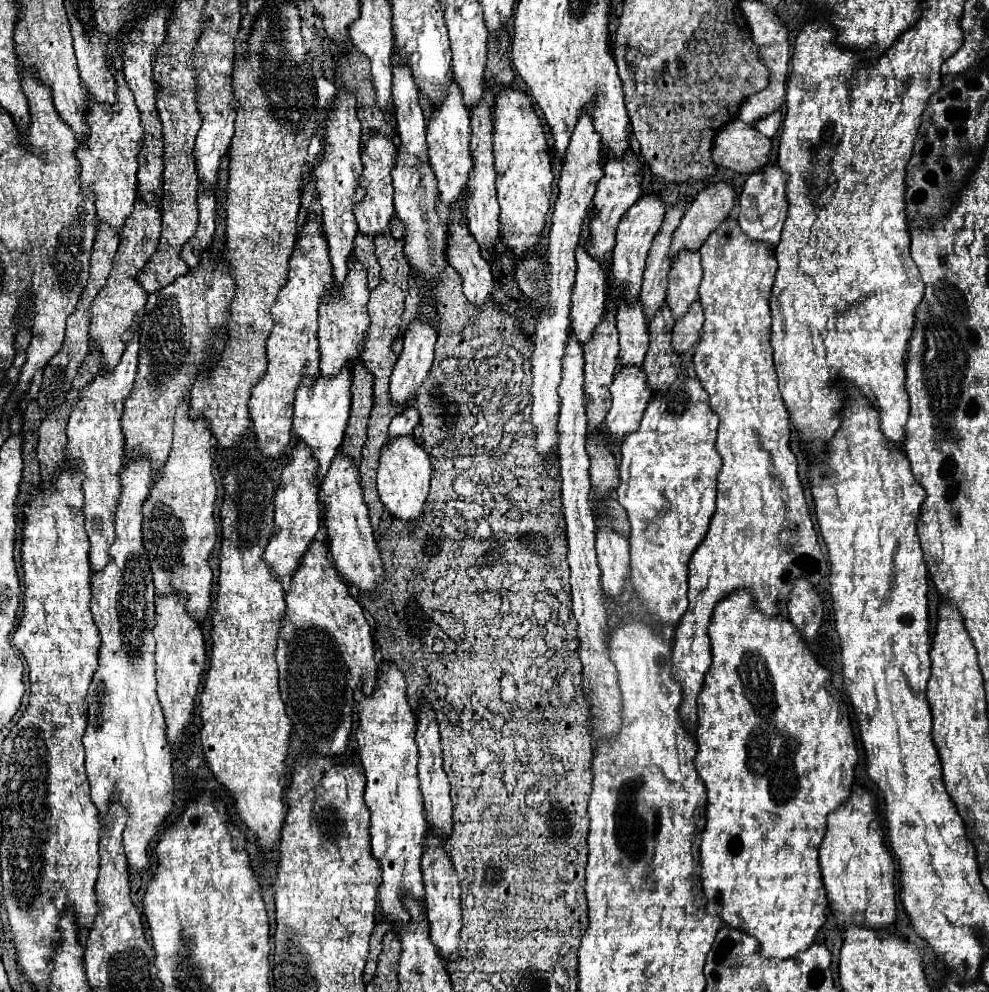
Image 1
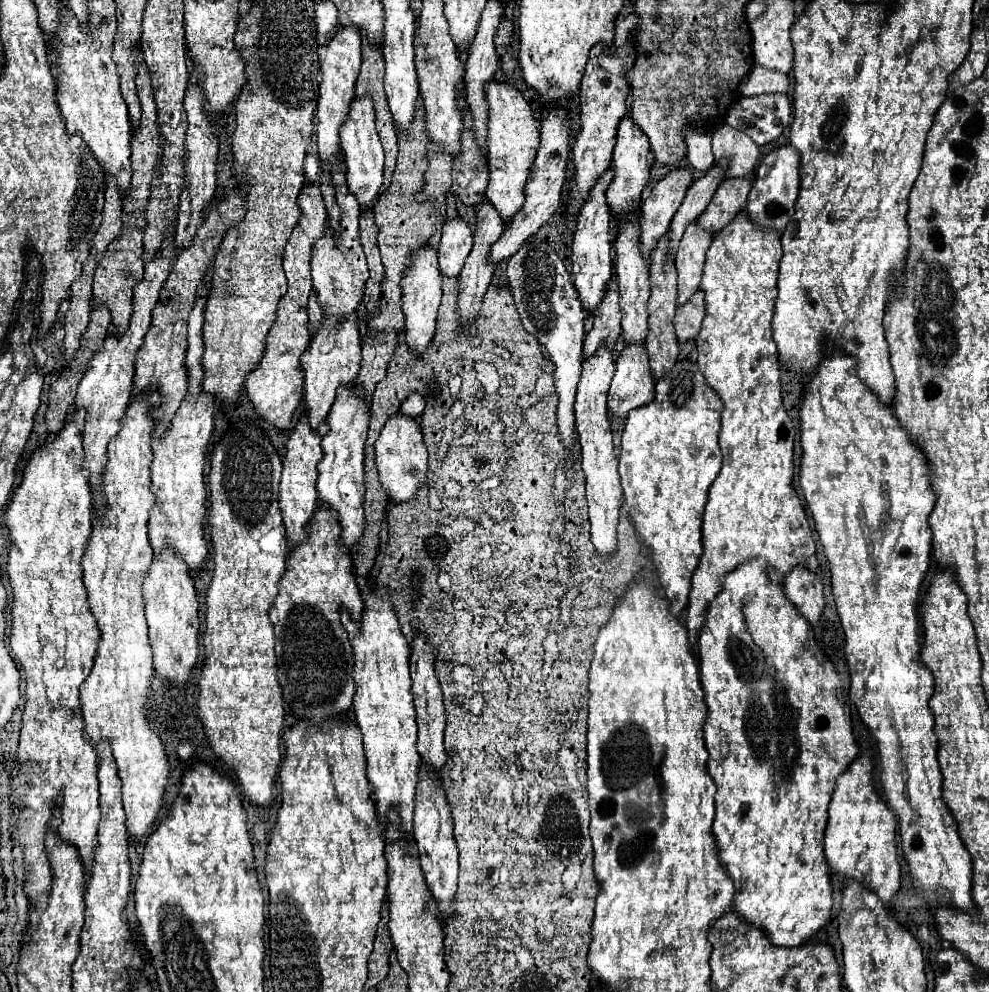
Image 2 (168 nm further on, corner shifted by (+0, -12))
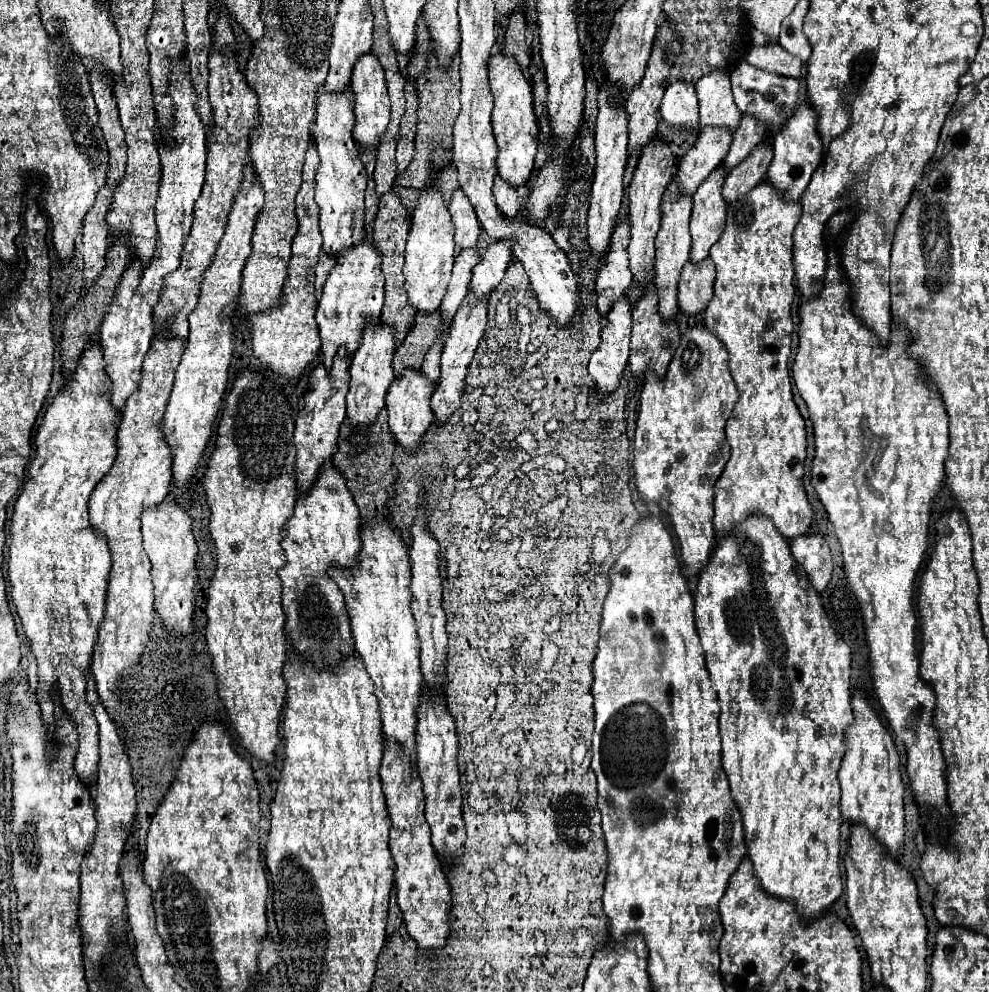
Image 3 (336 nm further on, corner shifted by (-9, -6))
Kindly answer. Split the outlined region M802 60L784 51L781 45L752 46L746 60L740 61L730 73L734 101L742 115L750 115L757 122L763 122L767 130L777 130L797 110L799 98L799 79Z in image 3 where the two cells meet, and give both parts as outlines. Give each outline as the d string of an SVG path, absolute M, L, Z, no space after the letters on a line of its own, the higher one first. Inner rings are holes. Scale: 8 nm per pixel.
M778 44L750 47L746 61L752 67L777 75L793 79L799 79L802 75L802 60L784 51Z
M746 60L740 61L730 73L730 82L734 101L742 115L750 115L757 122L763 122L767 130L777 130L797 110L799 98L799 81L788 76L777 75L749 65Z

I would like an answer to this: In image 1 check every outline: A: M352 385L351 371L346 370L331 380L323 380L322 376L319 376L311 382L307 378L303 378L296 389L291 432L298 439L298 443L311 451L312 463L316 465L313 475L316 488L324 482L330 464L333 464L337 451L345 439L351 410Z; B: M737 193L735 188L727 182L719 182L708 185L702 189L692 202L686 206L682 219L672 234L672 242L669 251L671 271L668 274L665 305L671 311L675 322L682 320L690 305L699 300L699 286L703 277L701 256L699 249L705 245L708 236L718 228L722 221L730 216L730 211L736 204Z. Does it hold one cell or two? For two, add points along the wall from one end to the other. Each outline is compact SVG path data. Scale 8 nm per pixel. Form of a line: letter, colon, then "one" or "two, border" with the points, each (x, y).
A: one
B: two, border (698, 252), (684, 250), (672, 263)

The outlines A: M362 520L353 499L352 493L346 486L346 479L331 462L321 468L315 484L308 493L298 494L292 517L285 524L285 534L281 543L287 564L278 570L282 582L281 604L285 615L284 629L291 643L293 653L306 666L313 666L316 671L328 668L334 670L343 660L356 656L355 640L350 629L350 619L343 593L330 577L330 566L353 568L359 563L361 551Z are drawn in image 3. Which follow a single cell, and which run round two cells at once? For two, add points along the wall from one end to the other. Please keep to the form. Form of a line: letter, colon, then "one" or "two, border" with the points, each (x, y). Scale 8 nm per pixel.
A: one

